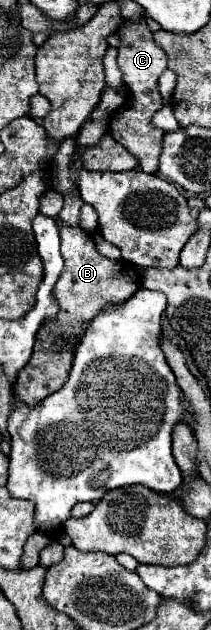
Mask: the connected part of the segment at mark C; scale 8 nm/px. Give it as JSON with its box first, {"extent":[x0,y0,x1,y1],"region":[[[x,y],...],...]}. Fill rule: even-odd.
{"extent":[108,20,166,174],"region":[[[124,20],[118,26],[116,34],[120,36],[118,66],[122,70],[122,80],[132,96],[124,106],[120,106],[116,112],[112,112],[108,132],[118,144],[122,144],[130,154],[134,154],[138,158],[138,162],[142,164],[142,170],[146,174],[152,174],[158,170],[158,158],[160,158],[160,150],[162,150],[164,132],[160,128],[152,126],[150,120],[152,120],[154,112],[164,106],[162,96],[158,92],[158,78],[166,70],[166,54],[152,40],[152,32],[150,32],[146,20],[140,20],[140,22]]]}

